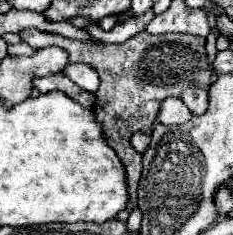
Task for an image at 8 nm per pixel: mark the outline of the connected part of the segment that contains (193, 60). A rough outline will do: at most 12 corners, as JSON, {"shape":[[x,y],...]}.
{"shape":[[38,28],[100,76],[96,120],[126,164],[130,202],[158,106],[180,88],[210,88],[206,38],[140,32],[124,44]]}

